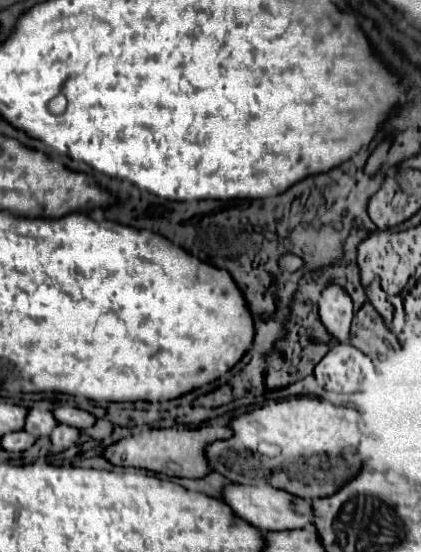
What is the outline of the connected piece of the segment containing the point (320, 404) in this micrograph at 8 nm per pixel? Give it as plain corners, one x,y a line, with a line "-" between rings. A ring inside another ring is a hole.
293,397
257,407
229,421
233,437
215,441
207,447
205,455
209,467
219,471
229,481
245,485
271,485
301,499
315,499
333,495
359,471
357,451
359,429
357,413
347,407
337,407
329,401
315,397
-
257,443
279,447
277,457
261,457
-
237,445
237,447
235,447

